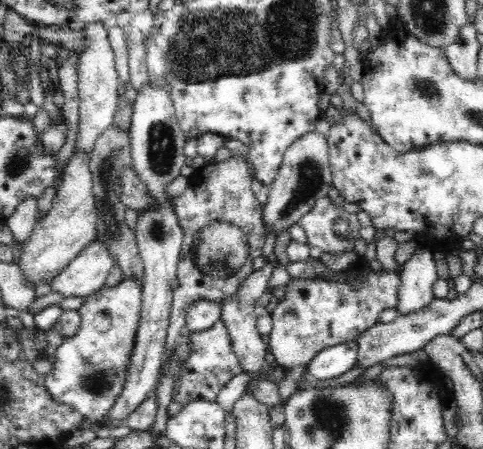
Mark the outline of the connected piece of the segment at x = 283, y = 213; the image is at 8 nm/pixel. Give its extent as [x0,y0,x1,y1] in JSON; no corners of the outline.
[263,131,332,238]

